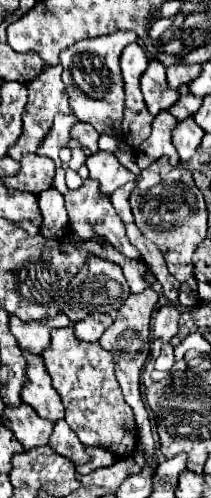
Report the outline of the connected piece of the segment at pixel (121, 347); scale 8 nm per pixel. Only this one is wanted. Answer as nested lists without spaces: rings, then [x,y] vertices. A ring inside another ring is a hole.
[[[144,289],[140,295],[130,295],[126,299],[126,303],[120,307],[118,311],[118,317],[116,321],[104,331],[104,335],[100,337],[100,345],[112,353],[112,357],[116,359],[116,377],[118,377],[118,383],[122,387],[122,393],[124,393],[124,399],[126,403],[132,407],[134,411],[134,417],[136,417],[136,429],[138,429],[138,435],[140,435],[140,441],[146,445],[146,459],[148,464],[154,473],[158,466],[156,448],[154,440],[152,439],[152,431],[150,431],[150,421],[148,421],[148,411],[144,407],[144,401],[140,397],[140,369],[150,353],[150,339],[148,339],[148,333],[150,333],[150,317],[152,317],[152,311],[158,303],[158,295],[154,289]]]

